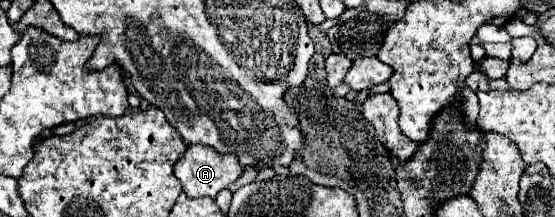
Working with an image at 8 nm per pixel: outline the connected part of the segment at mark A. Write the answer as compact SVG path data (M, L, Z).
M189 145L173 165L175 177L181 181L187 197L215 197L221 189L233 183L243 167L231 155L219 155L201 145Z

